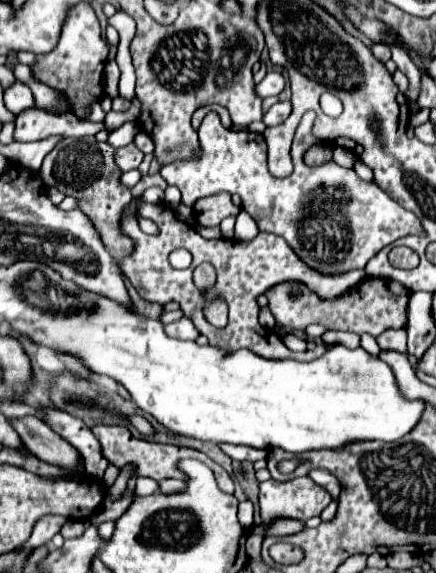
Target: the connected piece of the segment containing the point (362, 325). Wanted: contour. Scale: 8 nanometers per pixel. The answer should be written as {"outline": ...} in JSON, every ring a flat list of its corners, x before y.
{"outline":[[363,278,353,290,349,290,333,300,317,298,307,286,303,286,299,282,283,282,283,284,277,284,271,290,267,290,265,296,269,298,269,310,275,316,277,328,305,330,309,324,321,324,327,330,347,330,347,332,355,332,355,334,369,332,373,336,379,336,377,344,383,350,407,352,405,330,387,330,387,328,403,328,407,324,405,308,407,308,409,292,399,282,391,282,385,278]]}

